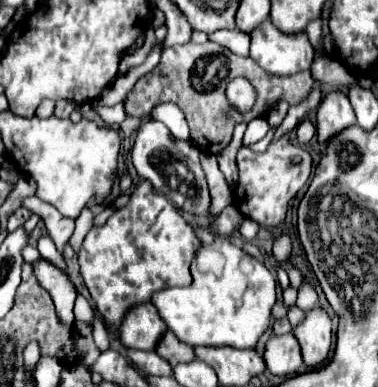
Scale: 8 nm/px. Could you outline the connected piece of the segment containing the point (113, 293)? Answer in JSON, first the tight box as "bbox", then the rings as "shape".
{"bbox":[78,187,200,339],"shape":[[[138,187],[128,205],[118,209],[104,225],[88,231],[78,255],[82,277],[116,339],[122,319],[134,305],[148,303],[156,291],[188,287],[192,283],[190,263],[200,245],[200,239],[180,211],[166,203],[152,187]]]}

